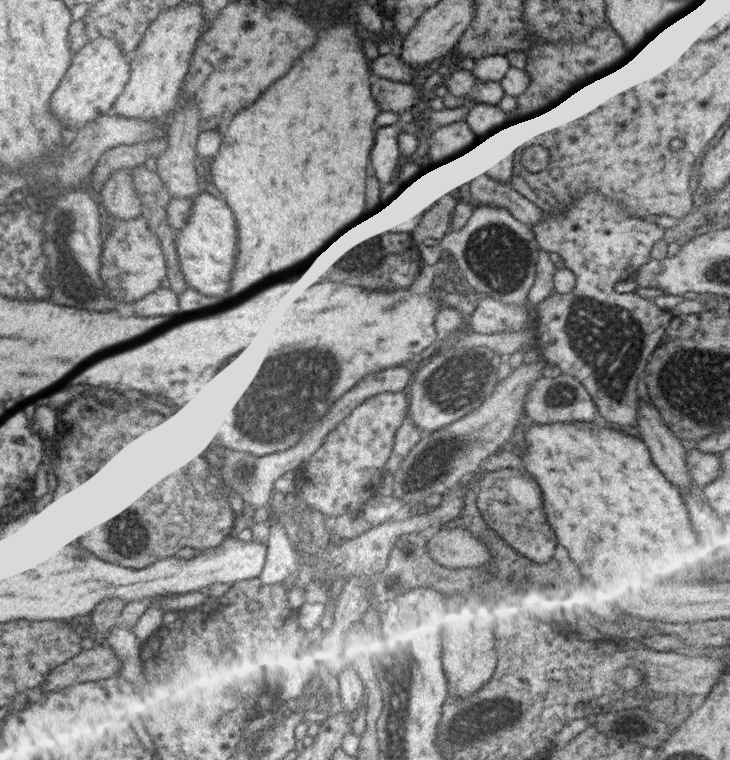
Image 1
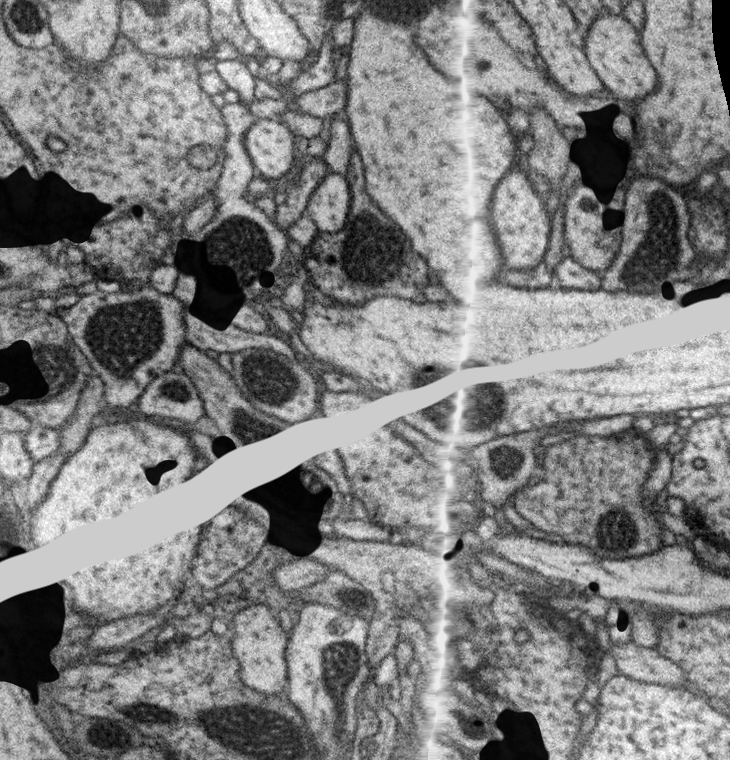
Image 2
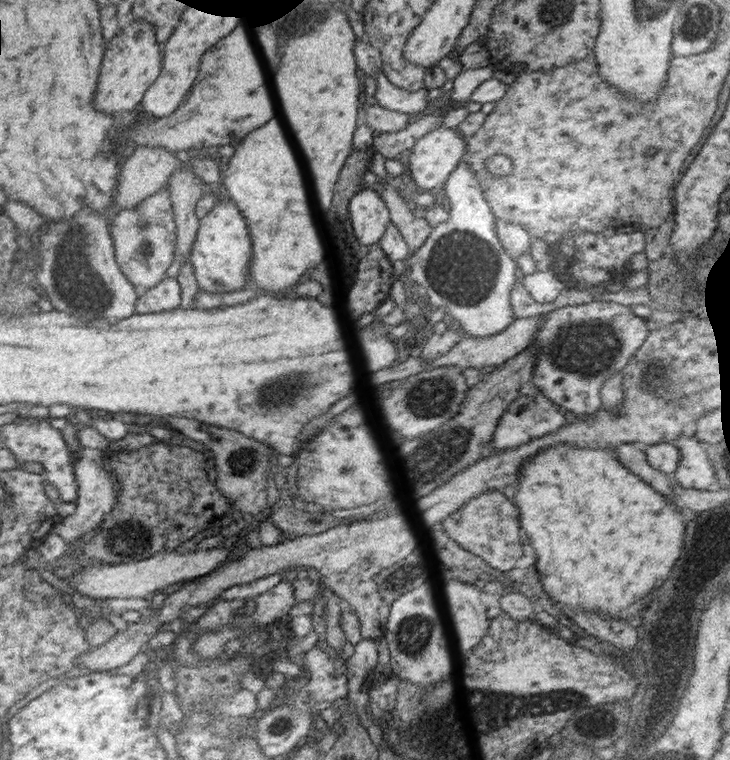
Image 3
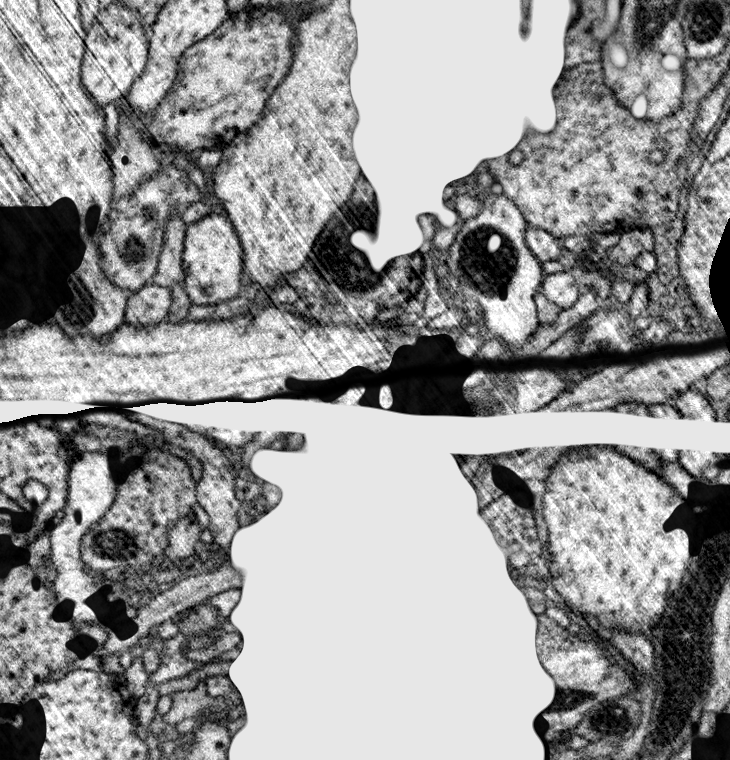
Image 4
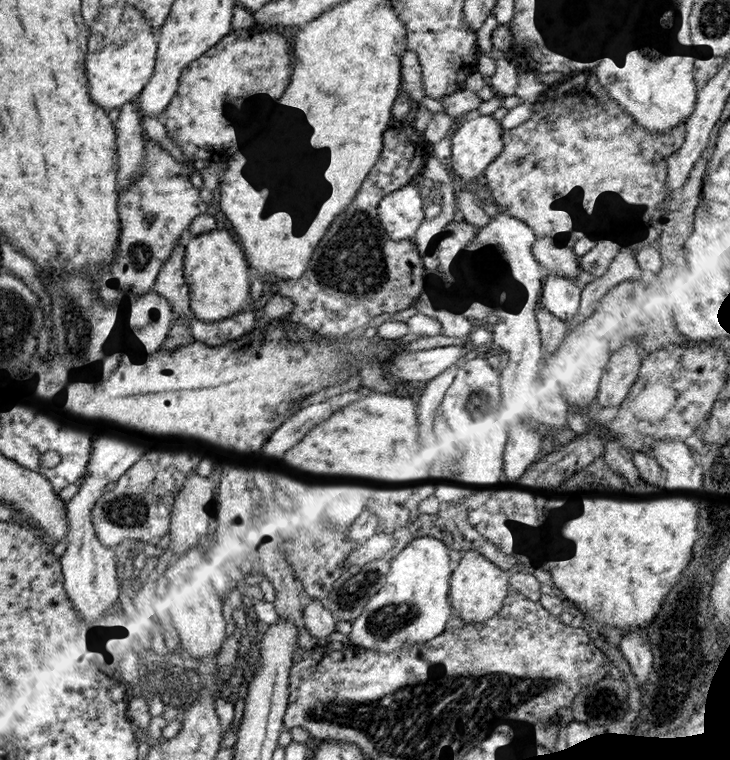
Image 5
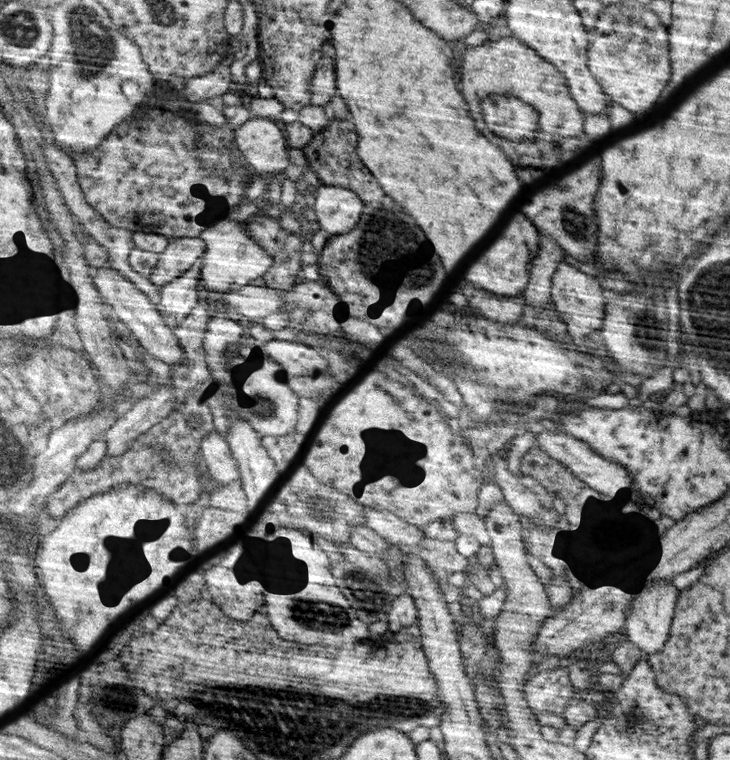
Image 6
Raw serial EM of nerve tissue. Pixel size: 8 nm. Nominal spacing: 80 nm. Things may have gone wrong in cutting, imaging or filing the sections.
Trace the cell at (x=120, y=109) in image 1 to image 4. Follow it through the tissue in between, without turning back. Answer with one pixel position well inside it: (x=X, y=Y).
(x=196, y=7)

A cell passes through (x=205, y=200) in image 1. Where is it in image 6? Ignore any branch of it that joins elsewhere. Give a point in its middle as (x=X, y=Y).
(x=497, y=254)

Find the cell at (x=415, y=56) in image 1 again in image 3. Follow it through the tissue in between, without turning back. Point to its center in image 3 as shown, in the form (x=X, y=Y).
(x=436, y=34)

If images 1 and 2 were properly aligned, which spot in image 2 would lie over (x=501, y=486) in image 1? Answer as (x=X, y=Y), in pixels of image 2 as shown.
(x=243, y=517)

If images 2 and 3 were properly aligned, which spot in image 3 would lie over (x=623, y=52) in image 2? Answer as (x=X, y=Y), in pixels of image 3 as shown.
(x=119, y=76)

